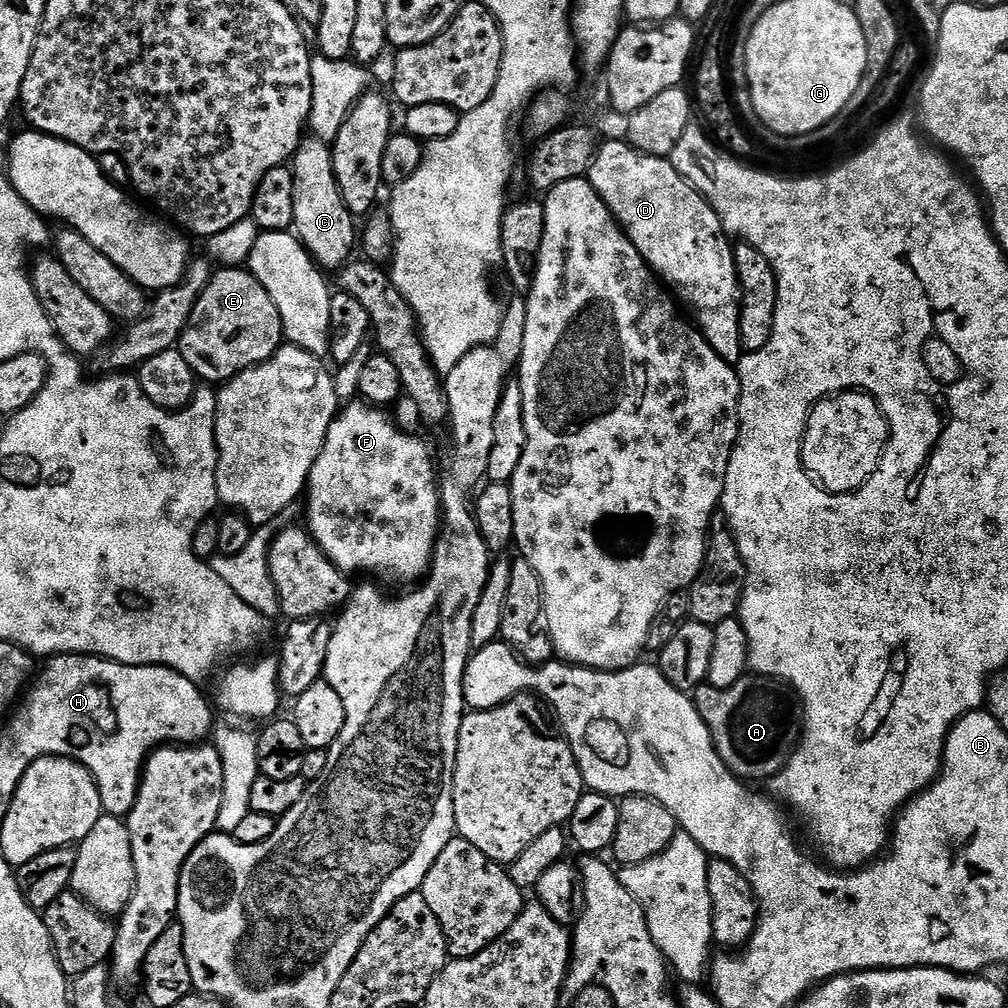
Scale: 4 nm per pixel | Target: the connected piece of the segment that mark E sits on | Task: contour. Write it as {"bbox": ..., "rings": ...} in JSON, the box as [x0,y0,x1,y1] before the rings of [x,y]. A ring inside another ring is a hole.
{"bbox":[179,266,285,386],"rings":[[[224,266],[213,275],[212,279],[196,299],[194,310],[188,319],[186,330],[180,336],[179,349],[182,358],[190,362],[197,377],[201,381],[209,380],[215,386],[223,385],[247,368],[266,362],[285,343],[282,318],[278,314],[278,306],[274,306],[274,298],[266,294],[262,282],[254,278],[244,266]]]}

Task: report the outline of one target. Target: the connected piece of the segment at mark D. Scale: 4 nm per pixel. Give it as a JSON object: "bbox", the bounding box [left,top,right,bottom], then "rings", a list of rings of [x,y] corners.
{"bbox":[586,138,745,365],"rings":[[[624,138],[608,140],[605,144],[603,141],[597,147],[586,179],[592,183],[594,190],[598,190],[602,202],[606,202],[610,214],[627,234],[628,241],[636,247],[638,254],[642,254],[649,268],[665,285],[673,284],[681,288],[679,303],[696,315],[695,327],[704,335],[714,354],[728,364],[739,365],[745,350],[740,337],[740,283],[732,257],[734,248],[720,224],[718,214],[708,205],[703,194],[697,192],[686,177],[678,174],[671,159],[642,154]]]}

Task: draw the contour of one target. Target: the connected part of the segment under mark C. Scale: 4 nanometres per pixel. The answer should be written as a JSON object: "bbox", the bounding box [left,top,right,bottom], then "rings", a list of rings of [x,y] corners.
{"bbox":[290,138,358,270],"rings":[[[305,138],[301,140],[300,148],[296,151],[290,167],[294,178],[294,222],[292,228],[304,243],[304,249],[309,252],[321,269],[339,270],[353,259],[352,251],[358,248],[358,226],[356,230],[357,221],[346,206],[346,202],[342,202],[342,194],[338,190],[338,182],[332,165],[332,149],[323,140]]]}

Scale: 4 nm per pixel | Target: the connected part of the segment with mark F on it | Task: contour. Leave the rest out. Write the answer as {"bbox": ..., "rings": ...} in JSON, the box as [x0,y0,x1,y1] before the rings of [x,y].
{"bbox":[306,402,442,586],"rings":[[[367,402],[345,403],[337,411],[322,454],[318,454],[308,475],[306,530],[342,573],[365,572],[368,575],[365,577],[380,582],[389,580],[392,584],[412,586],[427,577],[440,538],[442,509],[438,468],[431,450],[418,437],[403,432],[384,412],[387,411]]]}

